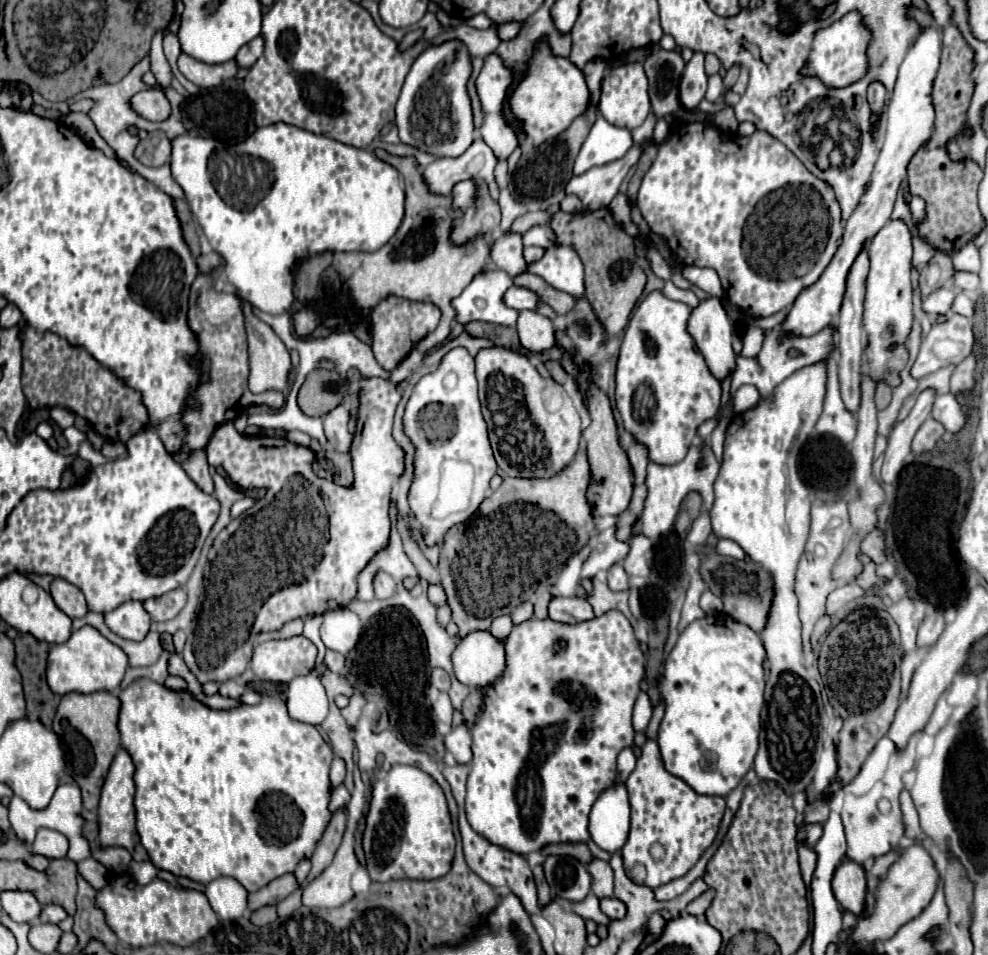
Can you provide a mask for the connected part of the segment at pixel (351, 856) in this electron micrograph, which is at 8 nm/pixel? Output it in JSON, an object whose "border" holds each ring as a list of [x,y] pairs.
{"border":[[[348,829],[332,865],[324,869],[324,873],[318,879],[304,885],[304,905],[334,909],[350,901],[354,897],[350,877],[356,871],[356,867],[358,859],[354,853],[354,833],[352,829]]]}

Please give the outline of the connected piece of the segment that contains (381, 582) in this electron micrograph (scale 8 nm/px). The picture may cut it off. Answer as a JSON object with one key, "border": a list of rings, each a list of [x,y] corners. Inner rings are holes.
{"border":[[[378,573],[378,577],[376,577],[376,597],[388,599],[388,597],[394,595],[394,589],[396,589],[396,585],[394,585],[392,577],[386,575],[386,573]]]}

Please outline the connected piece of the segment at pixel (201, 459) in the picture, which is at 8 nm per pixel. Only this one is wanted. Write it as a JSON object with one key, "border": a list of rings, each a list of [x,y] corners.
{"border":[[[194,449],[188,453],[186,461],[182,463],[184,471],[188,473],[188,477],[206,493],[214,493],[214,483],[208,471],[208,459],[206,459],[206,449]]]}

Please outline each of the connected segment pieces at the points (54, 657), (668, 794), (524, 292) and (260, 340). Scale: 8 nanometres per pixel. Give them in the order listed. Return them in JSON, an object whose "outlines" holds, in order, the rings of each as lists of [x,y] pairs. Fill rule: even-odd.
{"outlines":[[[[80,627],[72,631],[70,639],[50,647],[46,679],[54,693],[94,693],[94,691],[116,691],[128,667],[128,657],[120,647],[110,643],[100,631],[94,627]]],[[[648,739],[642,745],[638,763],[626,779],[626,787],[632,807],[632,829],[622,849],[626,871],[630,873],[634,865],[642,865],[646,869],[646,879],[642,883],[652,889],[686,875],[718,833],[720,821],[726,811],[724,797],[698,795],[682,779],[668,773],[664,769],[658,743],[654,739]],[[654,843],[660,843],[664,847],[664,857],[650,855],[650,847]]],[[[510,287],[504,295],[504,303],[508,307],[518,309],[518,311],[522,311],[522,309],[532,309],[534,311],[536,305],[540,303],[540,297],[526,287]]],[[[248,301],[242,303],[244,315],[246,315],[246,333],[248,333],[248,345],[250,345],[250,391],[262,393],[266,391],[286,391],[288,387],[288,375],[290,375],[290,353],[286,345],[280,341],[280,337],[268,327],[264,321],[252,315],[252,307]]]]}

